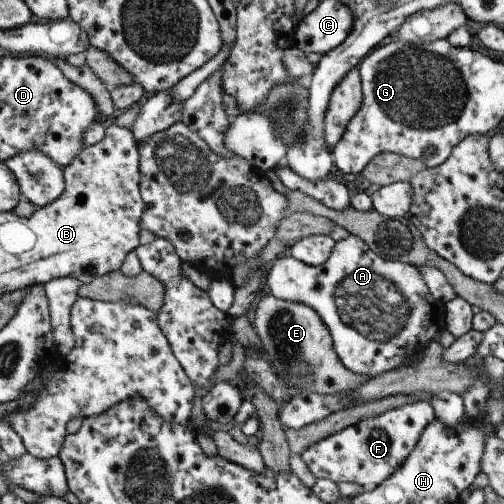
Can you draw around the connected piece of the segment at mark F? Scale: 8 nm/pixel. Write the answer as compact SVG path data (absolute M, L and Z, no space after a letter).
M426 401L406 403L400 408L336 431L318 444L304 449L301 458L317 479L330 479L336 484L352 483L360 489L371 490L392 476L416 446L422 431L434 419L434 409Z

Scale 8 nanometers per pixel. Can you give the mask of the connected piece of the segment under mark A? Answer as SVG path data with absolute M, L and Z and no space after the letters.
M354 234L337 242L330 258L318 266L305 265L286 253L267 268L266 276L270 295L308 305L318 313L330 331L342 364L356 374L376 377L392 371L400 367L406 357L424 352L435 334L446 330L445 303L432 296L419 268L376 255Z

